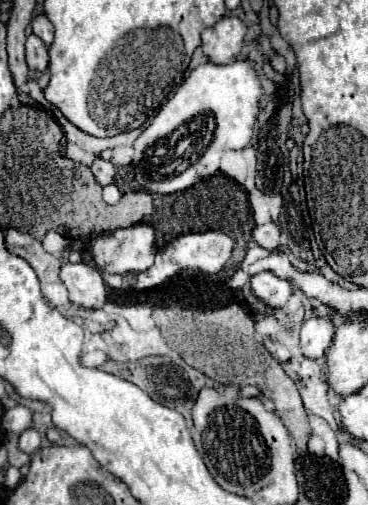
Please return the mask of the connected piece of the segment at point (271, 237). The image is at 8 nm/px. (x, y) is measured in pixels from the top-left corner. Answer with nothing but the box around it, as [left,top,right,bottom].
[251,222,281,250]

